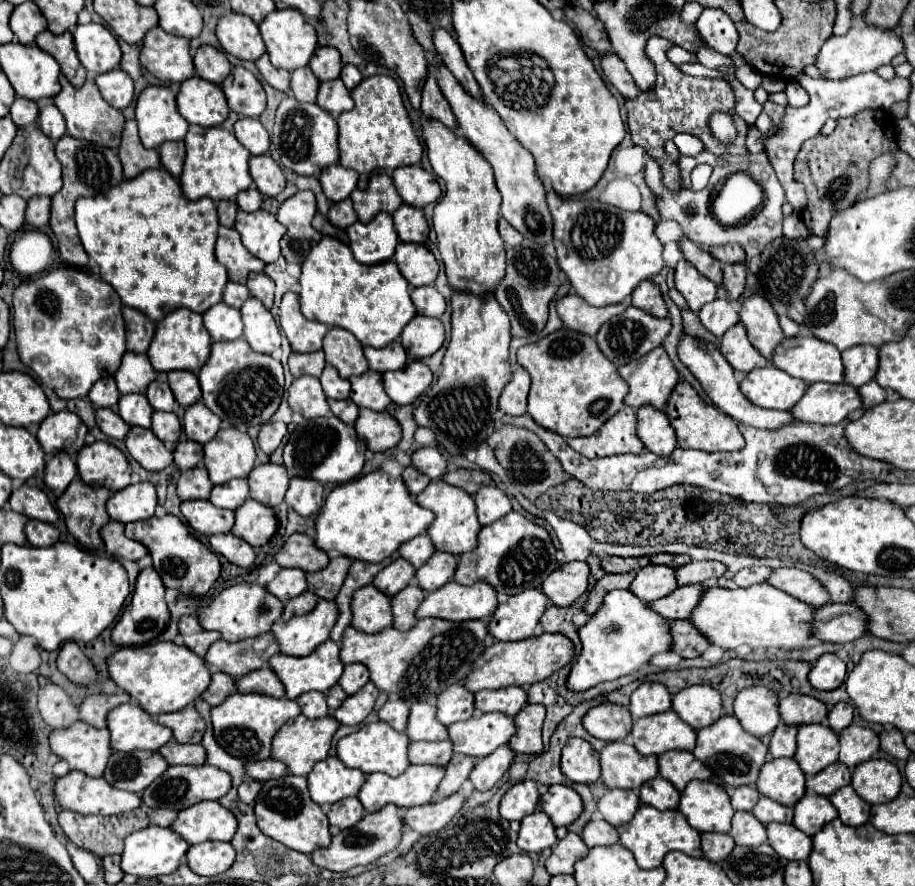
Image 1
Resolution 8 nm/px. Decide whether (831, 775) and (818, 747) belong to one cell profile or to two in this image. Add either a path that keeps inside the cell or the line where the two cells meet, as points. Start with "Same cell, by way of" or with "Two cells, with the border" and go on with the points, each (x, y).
Two cells, with the border (806, 778), (811, 778), (812, 776), (814, 776), (814, 774), (821, 772), (824, 768), (826, 768), (826, 766), (829, 766), (830, 764), (839, 761)

